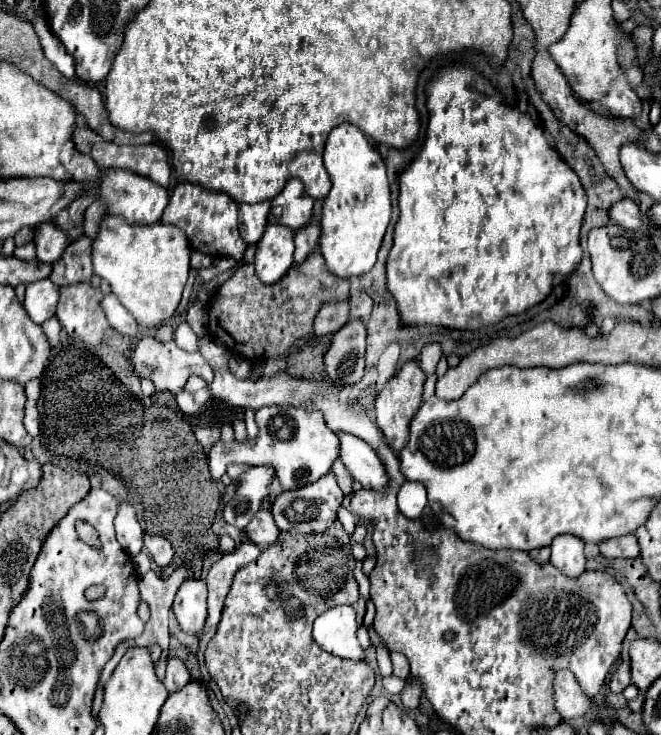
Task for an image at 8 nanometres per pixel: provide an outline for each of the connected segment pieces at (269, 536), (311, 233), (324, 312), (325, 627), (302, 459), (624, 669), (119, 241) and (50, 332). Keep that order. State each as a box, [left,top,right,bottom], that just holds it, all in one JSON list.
[[245,509,281,549],[293,223,321,265],[315,301,349,335],[313,607,365,661],[209,407,339,489],[609,659,631,693],[93,215,189,327],[43,317,61,345]]

